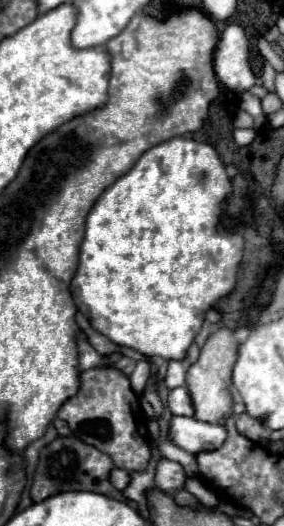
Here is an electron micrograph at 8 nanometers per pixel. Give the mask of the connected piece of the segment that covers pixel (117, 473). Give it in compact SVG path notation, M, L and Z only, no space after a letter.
M115 467L115 469L109 473L109 481L111 481L113 487L123 489L123 487L127 487L127 483L129 483L129 473L123 471L123 469L117 469L117 467Z

